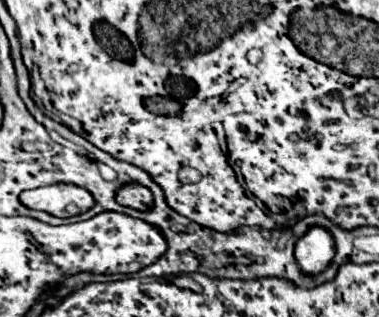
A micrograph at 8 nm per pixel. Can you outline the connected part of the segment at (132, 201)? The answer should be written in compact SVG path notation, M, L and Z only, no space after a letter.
M129 182L129 184L123 184L117 194L115 194L115 200L123 206L129 206L129 208L137 208L137 210L149 210L151 208L151 202L153 202L153 194L149 188L145 186L139 186L135 182Z

